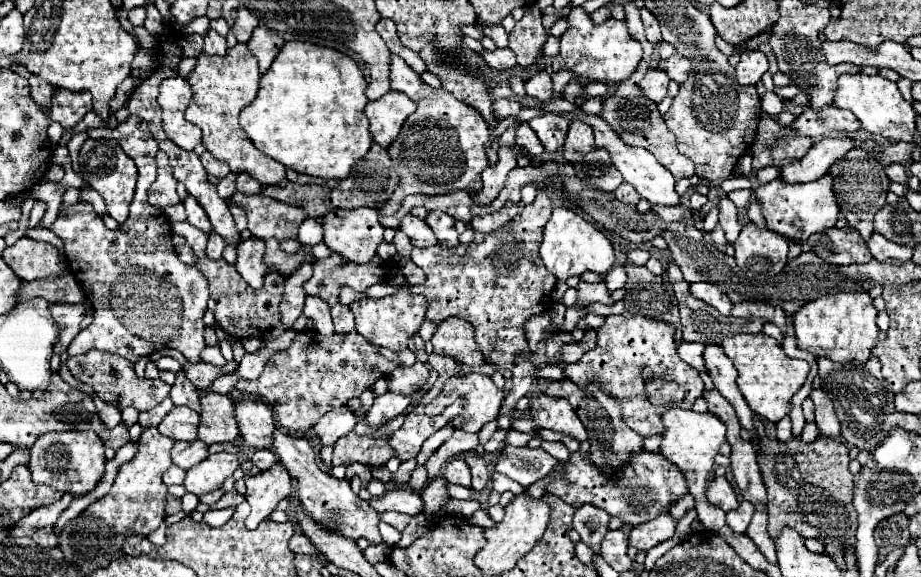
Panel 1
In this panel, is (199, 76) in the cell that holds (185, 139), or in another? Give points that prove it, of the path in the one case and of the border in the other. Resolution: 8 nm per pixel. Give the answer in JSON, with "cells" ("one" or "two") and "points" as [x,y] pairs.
{"cells":"two","points":[[186,80],[187,84],[192,88],[193,95],[184,115],[191,124],[197,125],[201,129],[201,143]]}

